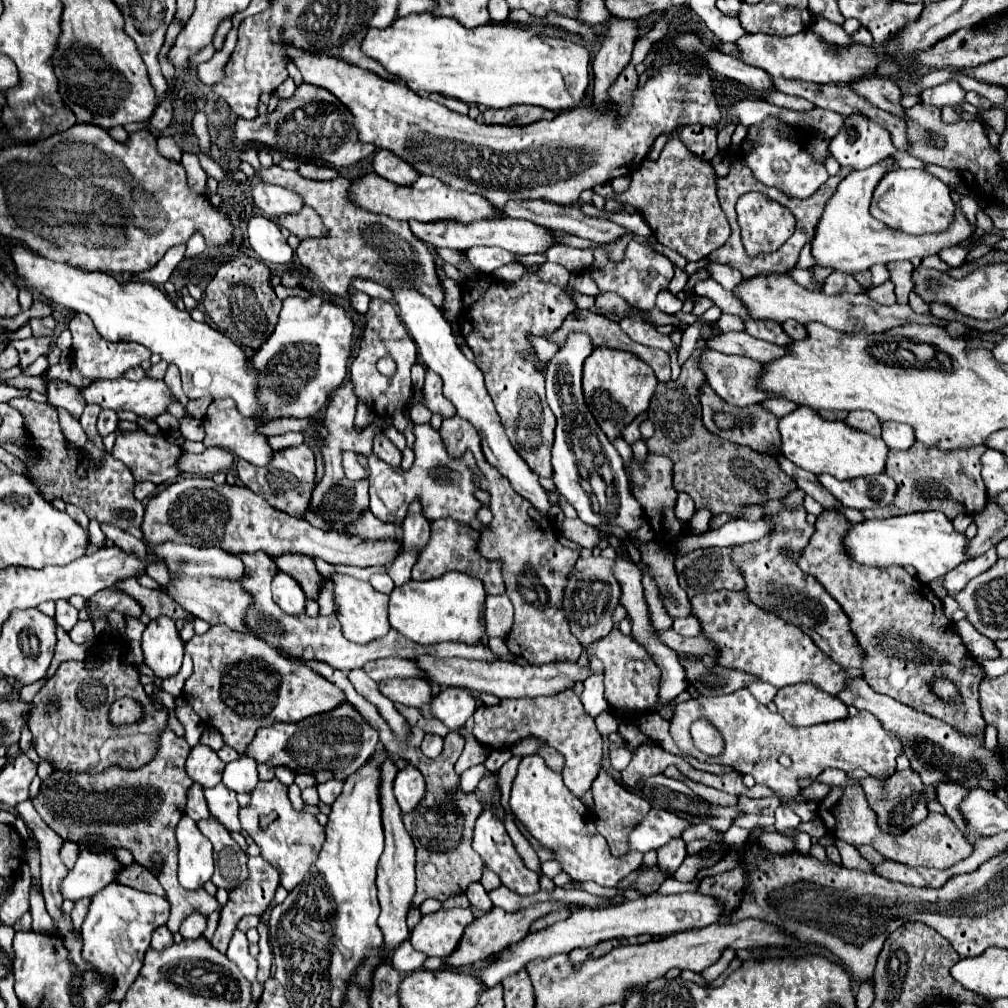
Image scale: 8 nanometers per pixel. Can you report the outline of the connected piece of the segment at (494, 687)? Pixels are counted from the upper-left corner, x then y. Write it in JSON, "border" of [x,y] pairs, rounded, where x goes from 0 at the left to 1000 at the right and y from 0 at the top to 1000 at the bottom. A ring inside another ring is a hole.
{"border":[[[417,652],[413,656],[427,672],[429,676],[437,678],[438,682],[460,682],[472,688],[486,688],[496,693],[518,693],[518,691],[536,691],[536,689],[552,689],[562,684],[567,684],[569,678],[581,676],[587,666],[583,660],[575,662],[567,656],[548,656],[540,660],[514,660],[504,656],[468,656],[468,654],[433,654],[433,652]]]}

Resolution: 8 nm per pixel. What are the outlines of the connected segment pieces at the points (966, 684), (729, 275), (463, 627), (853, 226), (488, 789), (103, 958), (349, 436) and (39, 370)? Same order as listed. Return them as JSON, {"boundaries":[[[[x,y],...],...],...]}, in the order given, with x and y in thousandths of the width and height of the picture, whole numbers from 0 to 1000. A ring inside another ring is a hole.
{"boundaries":[[[[815,507],[812,511],[810,517],[810,529],[806,531],[804,539],[796,545],[790,561],[802,568],[808,570],[817,584],[821,584],[821,588],[833,598],[833,602],[837,604],[837,608],[843,614],[843,624],[851,636],[851,640],[857,646],[857,656],[855,656],[855,666],[857,666],[857,674],[861,676],[861,680],[869,686],[869,688],[877,688],[887,691],[889,695],[921,707],[929,713],[935,713],[937,717],[944,719],[946,723],[954,725],[954,727],[962,727],[962,729],[974,729],[976,731],[976,711],[972,707],[972,693],[970,693],[970,680],[972,676],[978,672],[976,664],[970,660],[970,656],[960,648],[960,644],[956,642],[952,630],[948,628],[946,618],[937,610],[937,602],[935,596],[925,588],[923,580],[915,578],[913,574],[901,570],[895,563],[887,561],[881,564],[869,564],[863,561],[849,561],[841,549],[837,549],[837,529],[841,529],[843,517],[829,507]],[[937,672],[940,676],[944,676],[950,684],[950,693],[946,697],[937,695],[935,691],[931,691],[925,686],[925,678],[927,674]]],[[[704,261],[704,275],[710,281],[714,281],[720,289],[726,289],[736,279],[736,271],[732,267],[726,267],[726,265],[714,263],[714,261]]],[[[446,566],[427,576],[405,576],[387,588],[387,620],[411,638],[458,636],[470,640],[482,626],[480,596],[482,588],[476,574],[460,568]]],[[[881,156],[861,168],[855,170],[845,170],[829,188],[825,197],[819,201],[819,207],[812,219],[810,225],[810,235],[806,239],[806,253],[812,263],[815,265],[825,265],[829,269],[837,269],[841,273],[847,273],[851,269],[863,267],[869,261],[887,261],[887,259],[897,259],[897,257],[907,257],[907,255],[921,255],[933,251],[937,245],[946,245],[952,243],[954,239],[960,239],[966,235],[966,223],[958,217],[958,213],[952,207],[952,193],[943,188],[943,196],[948,201],[948,215],[944,223],[937,231],[925,231],[925,233],[899,233],[895,229],[883,227],[875,219],[869,219],[863,215],[863,197],[877,176],[877,172],[883,172],[883,168],[891,166],[889,158]]],[[[492,767],[486,769],[486,771],[482,771],[480,775],[476,775],[476,779],[472,781],[472,787],[474,787],[474,789],[478,791],[478,795],[482,797],[482,803],[480,803],[480,807],[478,807],[478,809],[474,811],[474,814],[472,814],[470,832],[468,832],[468,842],[480,852],[482,860],[488,862],[488,864],[496,870],[498,878],[502,878],[504,882],[508,882],[508,884],[512,884],[512,886],[516,886],[516,888],[532,886],[532,884],[534,884],[534,866],[530,866],[530,864],[526,864],[526,862],[520,860],[518,852],[514,850],[514,846],[512,846],[512,842],[510,842],[510,838],[508,838],[506,828],[504,828],[502,822],[500,822],[500,816],[490,809],[490,803],[486,801],[486,793],[488,793],[488,787],[490,787],[492,783],[494,783]]],[[[121,876],[105,878],[95,890],[91,890],[89,904],[81,918],[81,949],[99,965],[109,965],[115,973],[109,993],[121,993],[127,979],[137,969],[143,943],[149,939],[149,928],[155,920],[163,918],[169,910],[169,898],[163,890],[141,886]]],[[[343,378],[341,382],[337,382],[337,386],[333,386],[333,390],[329,390],[317,418],[321,420],[321,424],[325,426],[325,434],[321,436],[321,441],[319,441],[319,457],[321,457],[321,473],[319,477],[313,481],[312,489],[310,489],[310,505],[313,505],[321,493],[321,489],[329,483],[329,481],[335,481],[337,475],[341,473],[341,467],[339,467],[339,449],[341,447],[353,447],[353,449],[359,449],[360,451],[369,450],[369,438],[371,432],[378,428],[378,426],[372,421],[368,421],[359,427],[359,430],[353,430],[351,428],[351,412],[353,412],[353,392],[349,390],[349,378]]],[[[40,353],[34,360],[27,364],[23,371],[26,373],[40,373],[49,364],[47,353]]]]}

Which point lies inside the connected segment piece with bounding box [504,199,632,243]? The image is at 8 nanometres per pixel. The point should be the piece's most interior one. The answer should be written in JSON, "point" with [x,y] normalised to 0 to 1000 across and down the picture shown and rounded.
{"point":[563,216]}

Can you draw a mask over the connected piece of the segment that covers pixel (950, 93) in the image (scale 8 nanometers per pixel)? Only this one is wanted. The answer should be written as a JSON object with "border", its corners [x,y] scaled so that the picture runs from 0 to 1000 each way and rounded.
{"border":[[[938,80],[931,86],[923,86],[915,90],[915,100],[923,102],[927,106],[948,106],[956,98],[958,90],[950,84],[950,80]]]}

